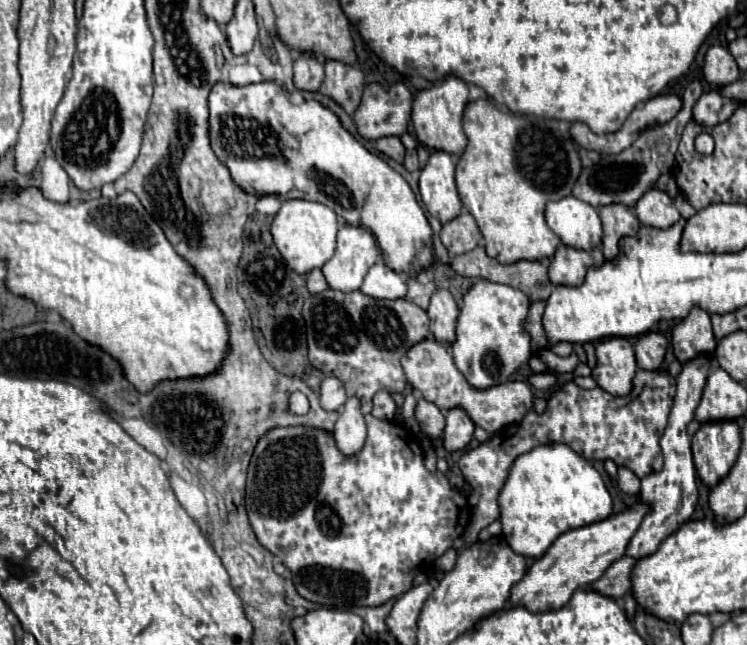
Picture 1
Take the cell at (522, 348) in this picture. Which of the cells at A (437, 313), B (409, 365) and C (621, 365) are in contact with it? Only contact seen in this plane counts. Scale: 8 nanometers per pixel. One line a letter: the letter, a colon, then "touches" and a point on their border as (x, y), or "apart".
A: touches (455, 325)
B: touches (465, 377)
C: apart

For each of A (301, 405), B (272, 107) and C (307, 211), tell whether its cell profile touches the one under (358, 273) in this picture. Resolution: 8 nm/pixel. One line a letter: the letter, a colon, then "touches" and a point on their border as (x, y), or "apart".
A: apart
B: touches (372, 234)
C: touches (334, 251)

